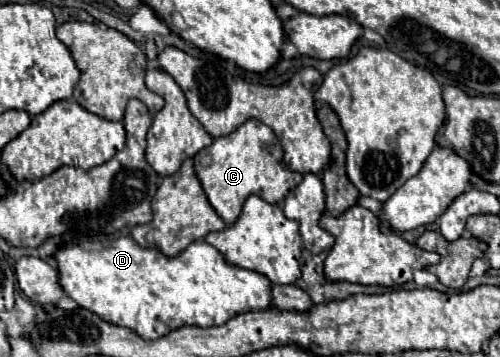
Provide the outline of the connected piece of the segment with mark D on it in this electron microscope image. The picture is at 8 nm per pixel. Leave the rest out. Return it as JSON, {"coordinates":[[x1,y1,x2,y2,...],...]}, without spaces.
{"coordinates":[[117,238,107,244,93,244,91,250,85,246,63,246,55,260,59,264,59,284,71,296,81,308,93,310,105,322,131,328,145,340,161,338,181,326,221,326,227,320,231,320,237,314,243,312,257,312,257,310,269,310,271,308,271,282,267,276,243,270,239,266,233,266,221,258,221,254,209,246,205,240,197,240,191,246,187,246,181,254,175,258,163,256,159,250,153,248,141,248,133,238]]}

